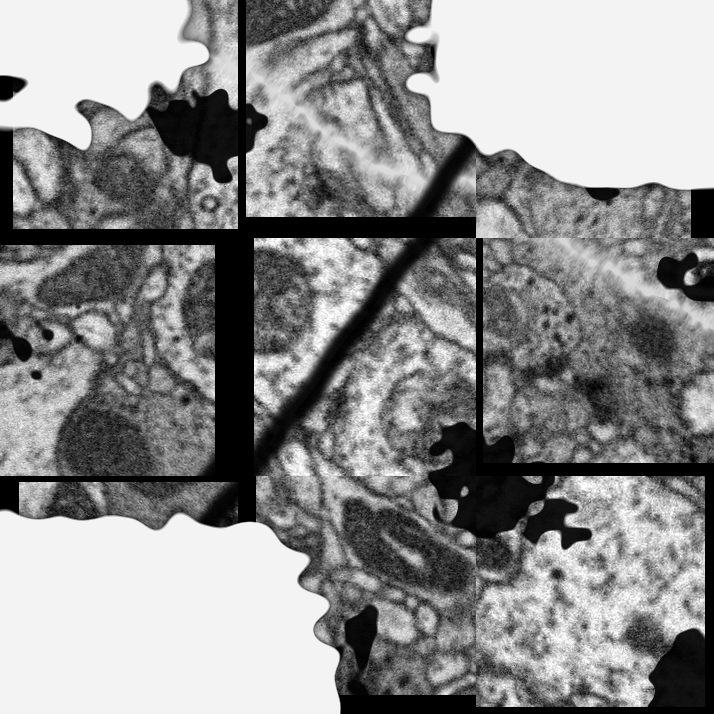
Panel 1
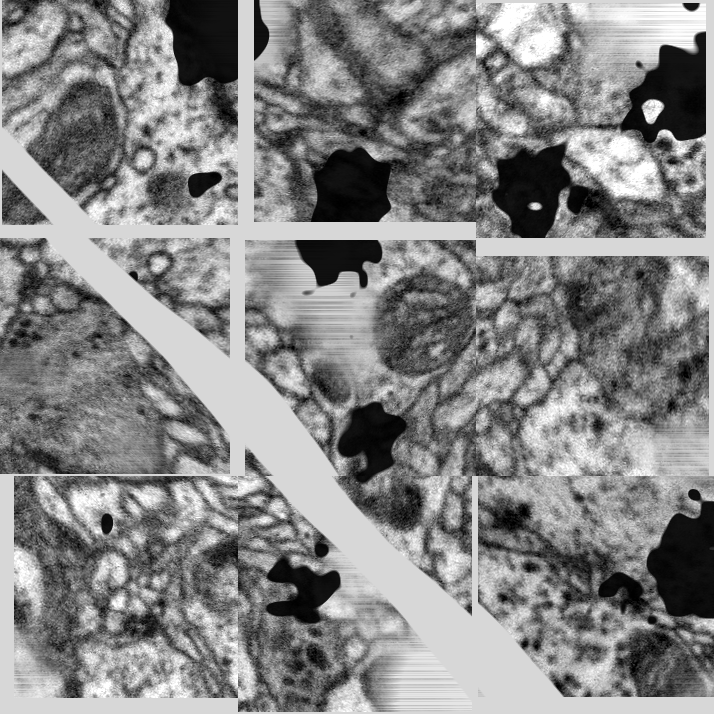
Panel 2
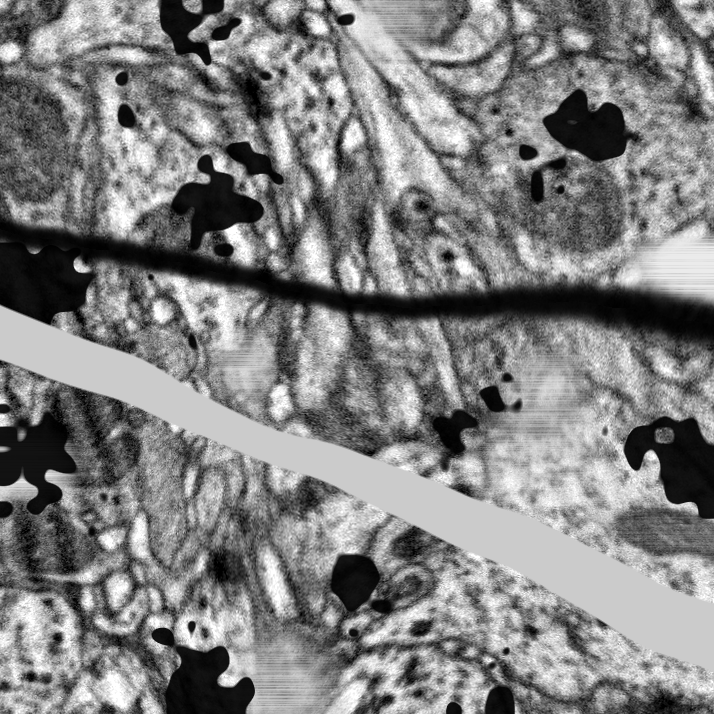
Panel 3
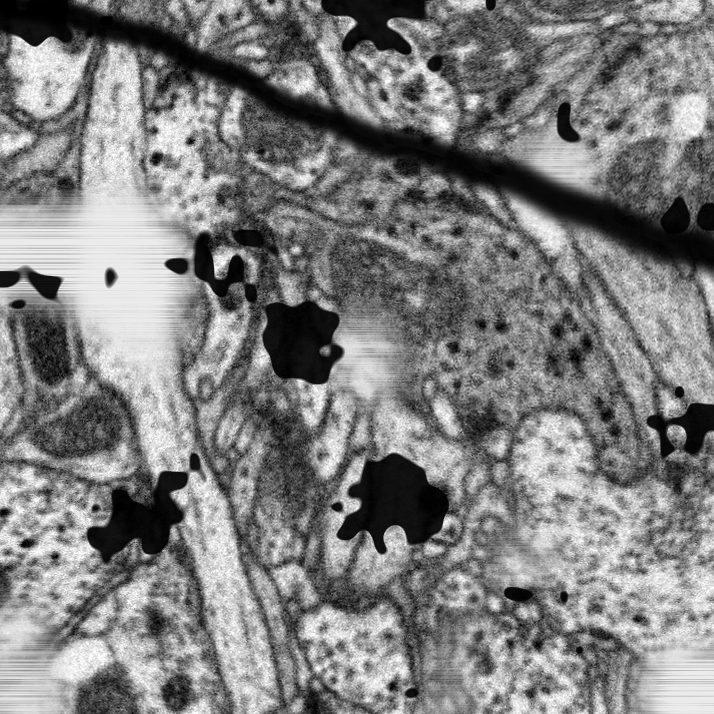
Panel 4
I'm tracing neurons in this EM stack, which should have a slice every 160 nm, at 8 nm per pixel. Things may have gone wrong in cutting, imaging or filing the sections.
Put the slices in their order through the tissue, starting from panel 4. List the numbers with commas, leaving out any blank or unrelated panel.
4, 3, 1, 2

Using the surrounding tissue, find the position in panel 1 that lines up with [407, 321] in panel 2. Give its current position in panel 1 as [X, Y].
[416, 409]

